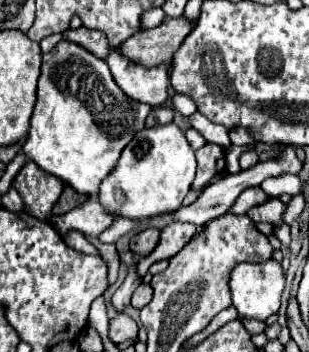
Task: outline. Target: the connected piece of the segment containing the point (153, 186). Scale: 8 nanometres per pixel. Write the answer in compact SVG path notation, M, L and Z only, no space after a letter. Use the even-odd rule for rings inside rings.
M175 124L143 128L125 146L117 168L103 180L99 202L107 210L133 220L145 220L173 212L181 208L181 202L193 184L195 168L193 148Z

